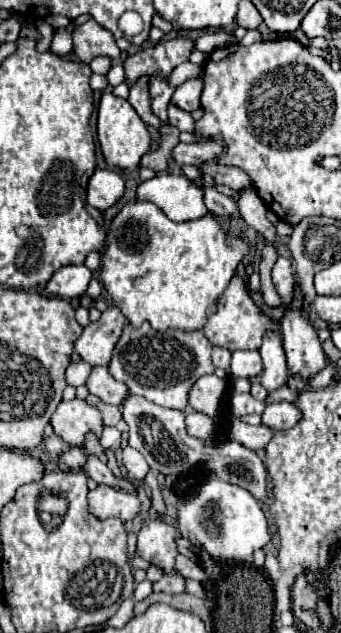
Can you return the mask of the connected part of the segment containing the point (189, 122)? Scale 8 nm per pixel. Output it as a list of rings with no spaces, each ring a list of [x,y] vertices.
[[[169,104],[169,124],[177,126],[181,132],[193,132],[193,126],[195,126],[195,120],[191,118],[191,114],[187,114],[185,110],[177,108],[175,104]]]

